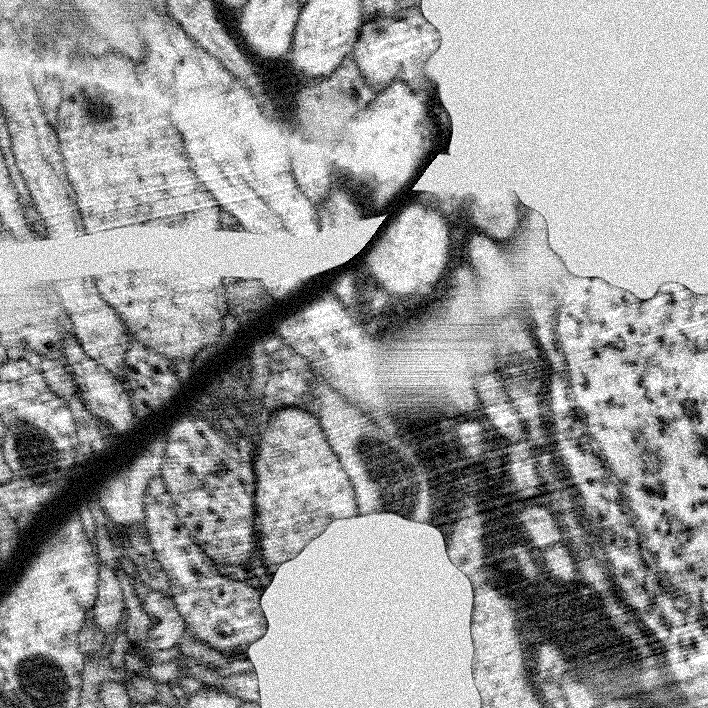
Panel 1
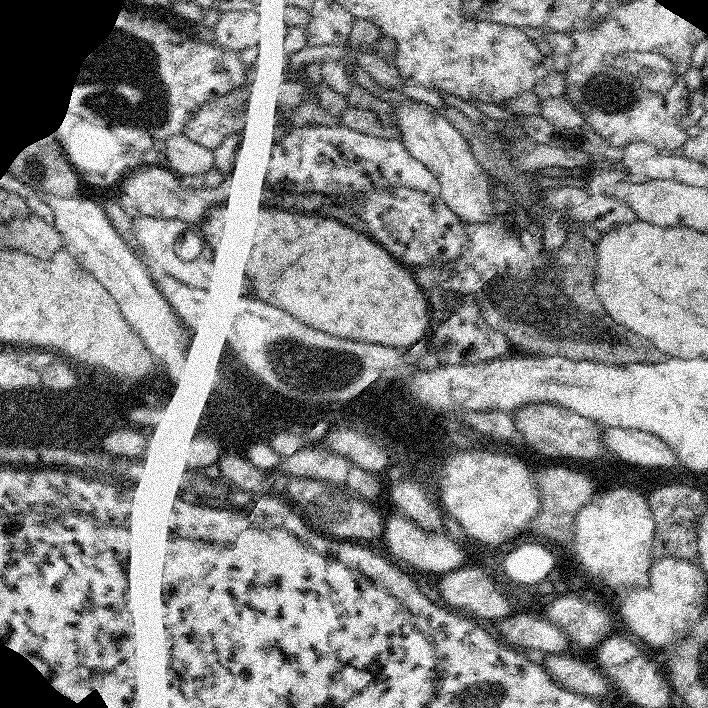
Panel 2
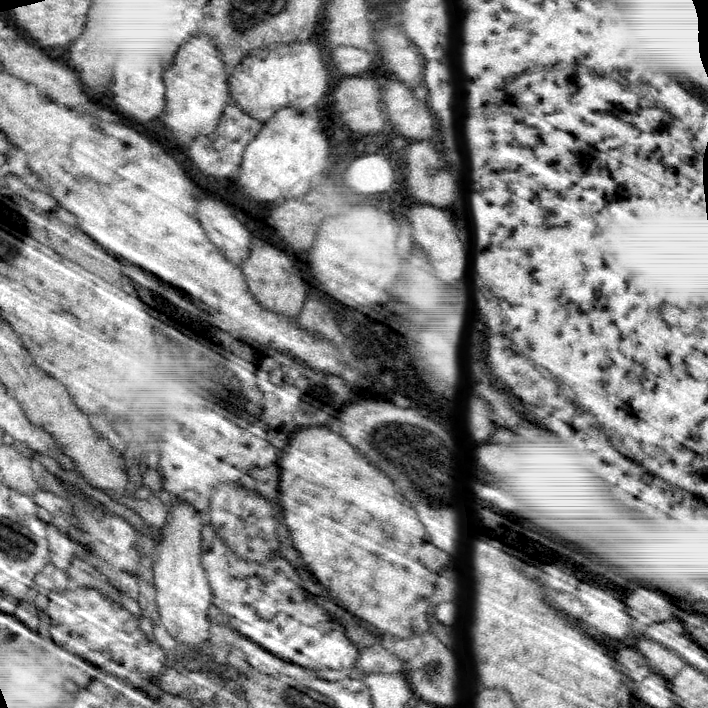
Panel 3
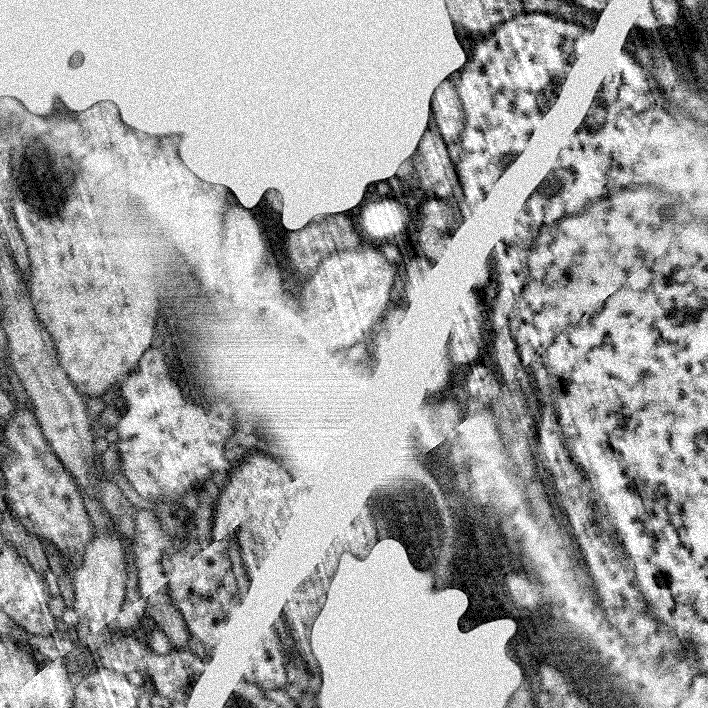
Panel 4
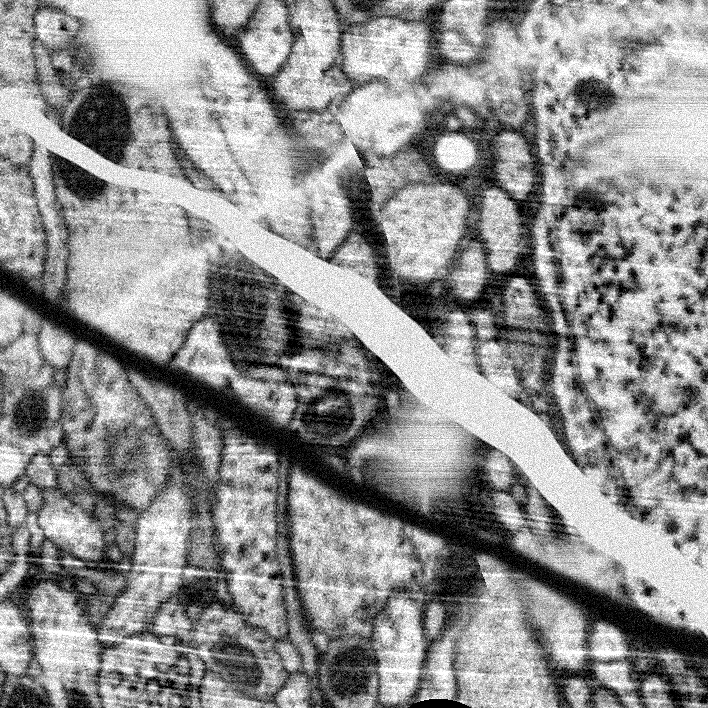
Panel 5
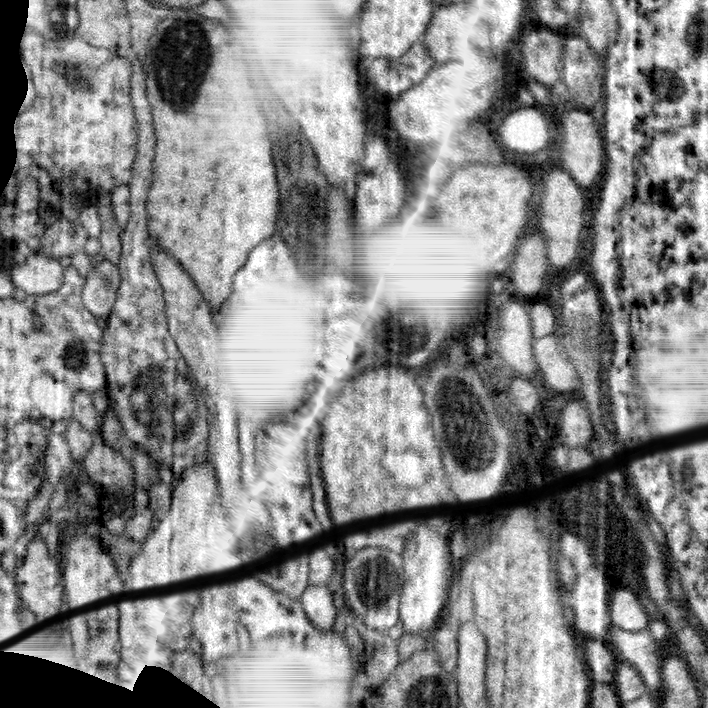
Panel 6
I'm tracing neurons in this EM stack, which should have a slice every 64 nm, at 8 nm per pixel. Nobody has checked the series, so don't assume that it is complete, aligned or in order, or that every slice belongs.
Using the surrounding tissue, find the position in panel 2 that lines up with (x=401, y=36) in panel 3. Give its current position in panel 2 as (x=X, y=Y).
(x=592, y=690)

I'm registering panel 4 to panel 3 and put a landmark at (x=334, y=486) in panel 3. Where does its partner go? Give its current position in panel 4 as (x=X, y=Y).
(x=289, y=493)

